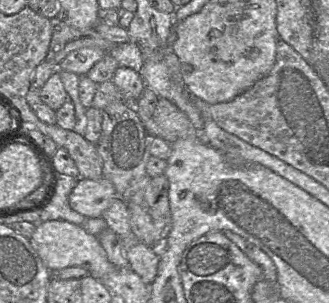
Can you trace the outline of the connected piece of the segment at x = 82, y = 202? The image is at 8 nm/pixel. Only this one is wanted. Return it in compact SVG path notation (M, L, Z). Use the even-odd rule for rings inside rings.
M106 178L99 180L76 179L77 185L69 196L70 207L86 218L99 218L109 207L110 203L117 197L117 192L113 184Z

